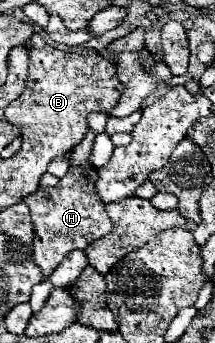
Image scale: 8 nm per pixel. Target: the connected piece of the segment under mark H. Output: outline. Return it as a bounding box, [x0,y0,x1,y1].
[26,130,112,278]

